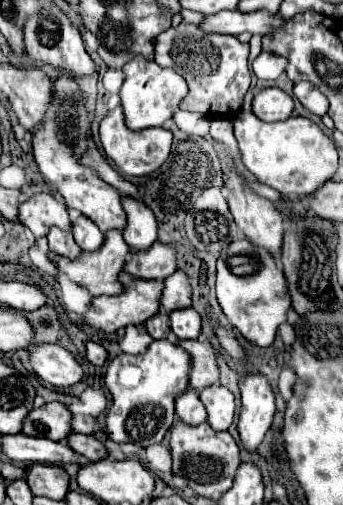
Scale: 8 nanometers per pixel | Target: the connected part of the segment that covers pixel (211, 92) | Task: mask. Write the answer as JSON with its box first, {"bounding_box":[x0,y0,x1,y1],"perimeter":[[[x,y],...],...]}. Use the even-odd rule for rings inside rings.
{"bounding_box":[156,22,250,118],"perimeter":[[[180,22],[176,28],[168,28],[156,38],[158,54],[156,62],[164,68],[172,68],[182,74],[188,82],[188,96],[182,100],[182,110],[202,112],[212,118],[228,118],[242,108],[244,96],[250,88],[248,70],[248,44],[242,44],[236,36],[206,34],[194,24]],[[214,48],[216,48],[216,68],[214,68]]]}

